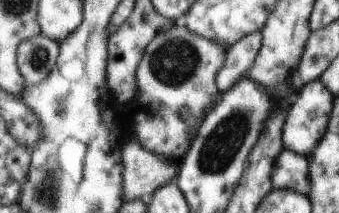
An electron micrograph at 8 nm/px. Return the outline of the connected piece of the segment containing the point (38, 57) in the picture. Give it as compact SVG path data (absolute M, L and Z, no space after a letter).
M33 36L19 44L18 67L27 86L43 83L54 70L58 43L48 37Z

